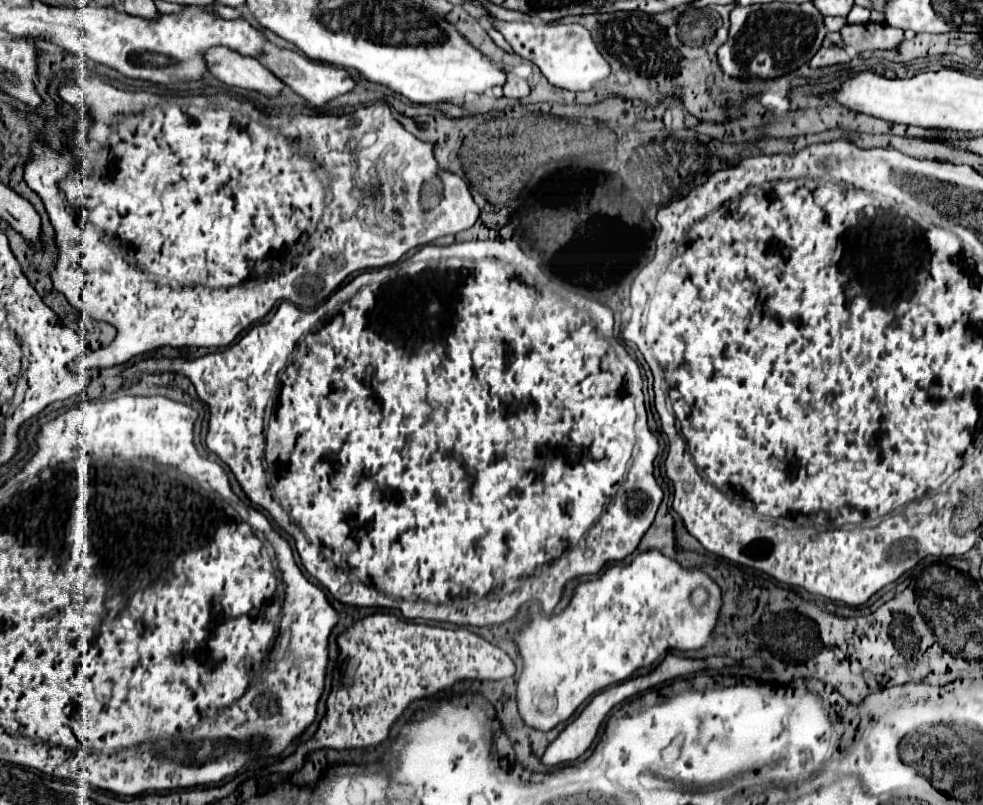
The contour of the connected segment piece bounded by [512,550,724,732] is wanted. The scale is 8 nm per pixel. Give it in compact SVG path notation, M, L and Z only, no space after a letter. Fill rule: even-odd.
M646 550L640 552L632 564L614 564L606 568L602 576L578 584L574 596L560 614L548 618L538 604L532 604L528 608L528 620L512 634L522 658L522 674L516 682L516 702L522 720L540 732L548 732L556 724L566 722L586 698L612 684L628 680L644 666L652 666L666 650L678 648L686 652L706 646L714 638L718 626L722 594L722 588L718 588L706 572L698 568L682 568L674 558L668 558L658 550ZM698 586L704 586L710 592L710 602L704 608L694 608L690 604L690 592Z

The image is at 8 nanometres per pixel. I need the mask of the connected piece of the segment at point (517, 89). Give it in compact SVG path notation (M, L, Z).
M508 74L508 82L504 86L504 96L506 98L526 98L530 94L530 86L526 80L518 80L514 74Z

